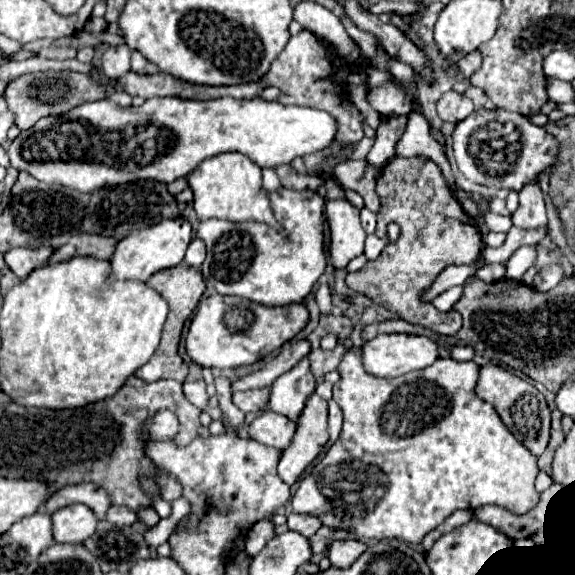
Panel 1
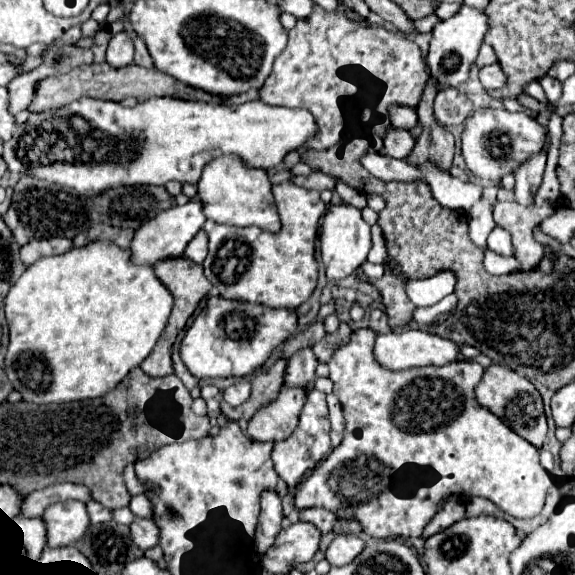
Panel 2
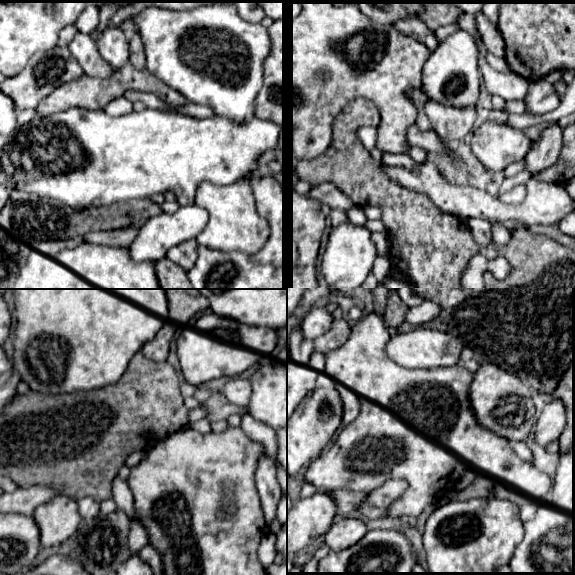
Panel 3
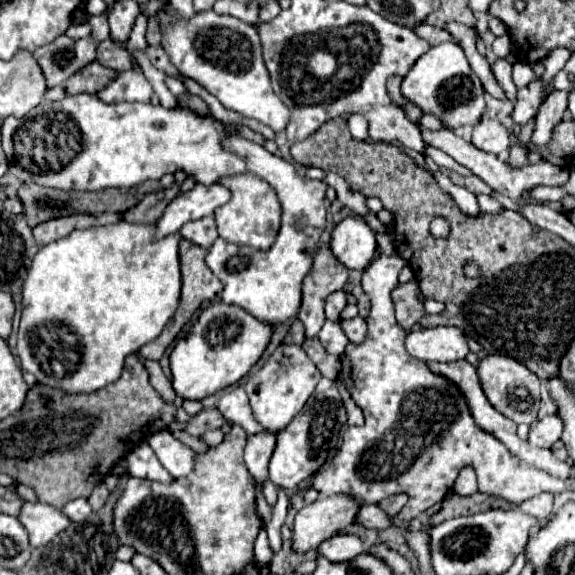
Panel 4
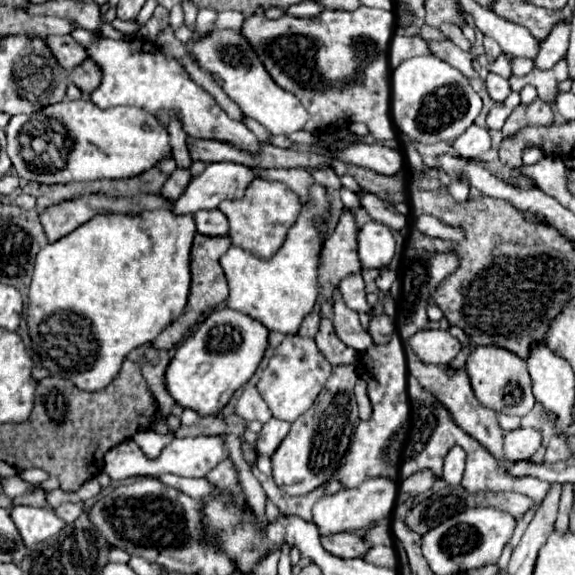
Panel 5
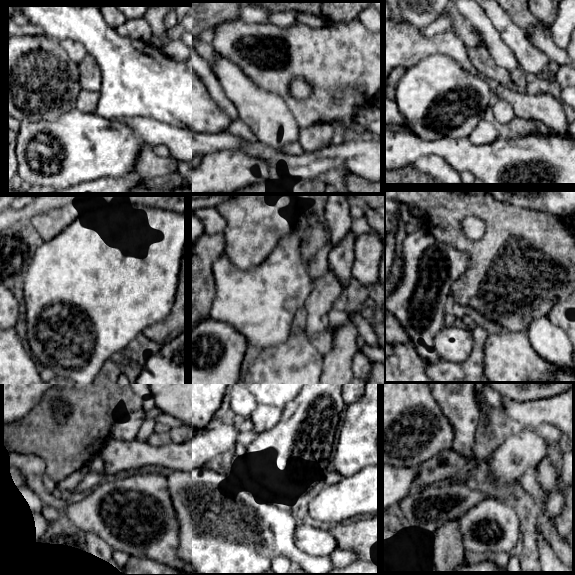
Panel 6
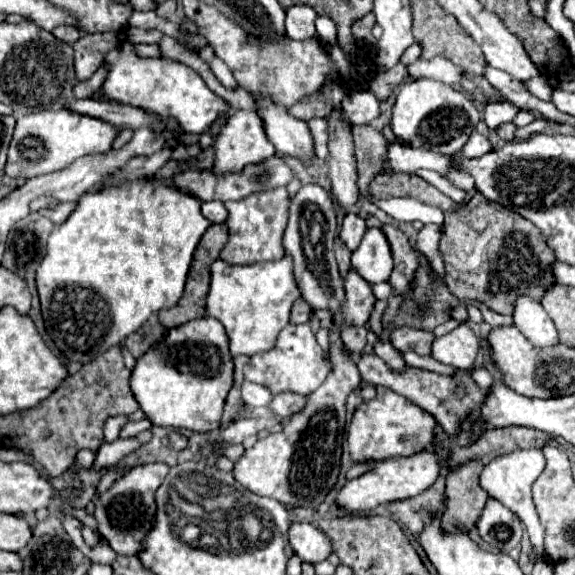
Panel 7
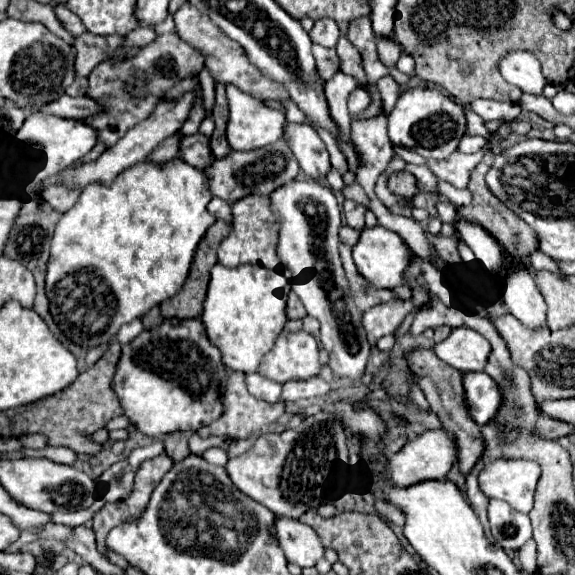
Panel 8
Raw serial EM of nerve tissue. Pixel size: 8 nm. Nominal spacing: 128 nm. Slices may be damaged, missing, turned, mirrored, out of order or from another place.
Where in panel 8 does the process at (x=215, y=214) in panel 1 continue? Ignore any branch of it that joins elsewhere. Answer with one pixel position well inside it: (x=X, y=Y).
(x=253, y=242)

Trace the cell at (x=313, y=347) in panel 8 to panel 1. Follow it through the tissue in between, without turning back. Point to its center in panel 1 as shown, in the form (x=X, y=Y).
(x=270, y=428)

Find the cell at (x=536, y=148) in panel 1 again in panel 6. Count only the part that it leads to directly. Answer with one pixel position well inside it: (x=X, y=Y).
(x=486, y=133)

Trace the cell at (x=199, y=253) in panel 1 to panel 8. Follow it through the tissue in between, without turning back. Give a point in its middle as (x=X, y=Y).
(x=219, y=208)

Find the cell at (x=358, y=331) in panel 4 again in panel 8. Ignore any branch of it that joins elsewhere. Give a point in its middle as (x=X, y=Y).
(x=443, y=384)

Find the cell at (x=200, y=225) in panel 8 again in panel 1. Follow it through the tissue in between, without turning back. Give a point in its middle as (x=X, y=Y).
(x=67, y=340)

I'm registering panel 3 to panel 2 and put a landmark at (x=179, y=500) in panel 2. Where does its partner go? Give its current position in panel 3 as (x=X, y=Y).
(x=181, y=494)

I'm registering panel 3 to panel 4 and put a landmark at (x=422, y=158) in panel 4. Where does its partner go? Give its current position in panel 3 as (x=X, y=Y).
(x=424, y=167)

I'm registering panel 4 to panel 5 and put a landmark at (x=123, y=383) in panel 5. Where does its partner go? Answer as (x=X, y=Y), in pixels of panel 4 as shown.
(x=118, y=383)

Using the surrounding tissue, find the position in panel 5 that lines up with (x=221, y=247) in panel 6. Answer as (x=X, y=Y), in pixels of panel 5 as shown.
(x=228, y=243)

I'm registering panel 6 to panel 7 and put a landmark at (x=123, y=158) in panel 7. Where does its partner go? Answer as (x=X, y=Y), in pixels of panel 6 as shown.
(x=131, y=165)

